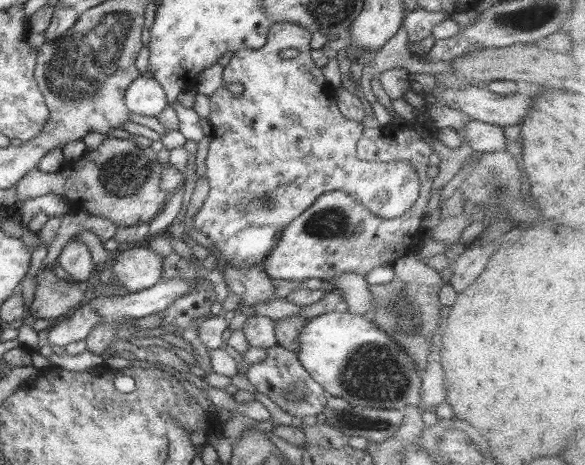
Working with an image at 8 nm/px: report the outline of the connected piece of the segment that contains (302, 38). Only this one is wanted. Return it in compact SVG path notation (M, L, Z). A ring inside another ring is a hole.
M281 21L281 23L272 23L265 37L265 44L260 49L243 49L235 52L231 56L229 63L222 69L222 87L219 87L219 89L208 97L210 112L206 118L212 127L212 132L210 133L211 139L208 144L207 157L205 158L204 177L209 185L209 191L203 204L197 209L197 213L193 215L192 228L207 237L207 239L211 239L213 247L219 251L219 254L221 253L223 255L221 257L226 261L225 263L234 265L236 268L248 268L255 265L260 267L262 259L269 253L270 249L279 239L282 227L286 226L289 220L296 218L299 213L306 207L309 207L319 195L326 191L344 191L363 206L365 213L383 219L393 219L411 207L419 189L419 180L413 168L407 162L399 161L399 163L387 165L387 173L385 175L373 175L377 171L369 171L371 169L369 167L371 163L365 163L365 161L357 159L355 155L356 143L364 129L363 125L361 121L345 119L337 109L336 95L334 94L335 89L325 81L321 69L316 67L316 64L310 58L309 41L311 39L311 32L303 29L303 27L299 27L299 24ZM289 48L296 49L297 56L293 59L281 59L278 55L279 52ZM232 83L239 83L239 85L243 86L243 91L239 95L232 95L225 89L225 85Z

